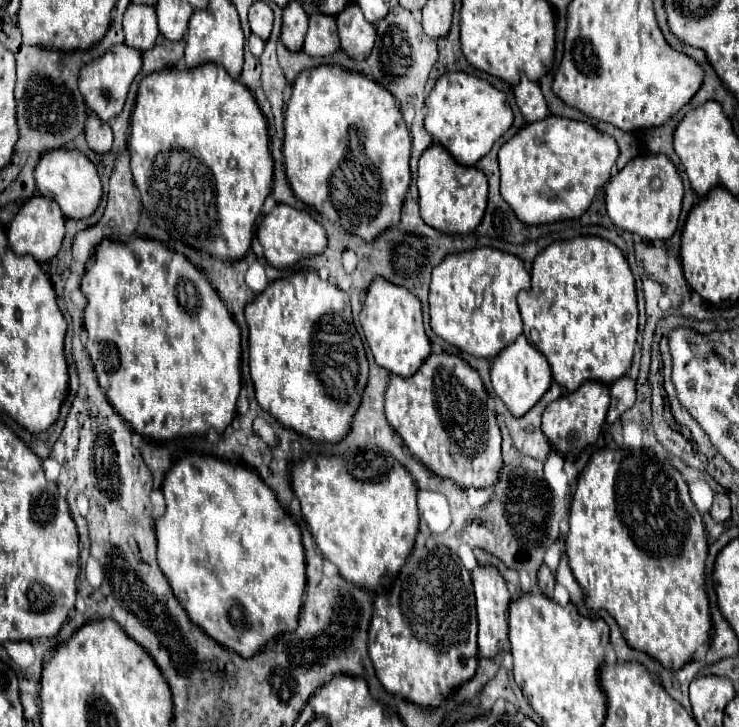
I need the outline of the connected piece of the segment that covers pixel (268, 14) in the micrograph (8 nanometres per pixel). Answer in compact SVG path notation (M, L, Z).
M255 1L249 9L249 25L257 37L267 41L273 29L273 11L263 1Z

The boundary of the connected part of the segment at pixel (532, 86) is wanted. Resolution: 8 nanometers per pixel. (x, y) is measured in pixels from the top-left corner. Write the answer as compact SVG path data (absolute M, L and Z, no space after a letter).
M521 77L521 81L513 87L513 93L515 93L515 101L517 101L523 117L529 123L543 121L549 115L545 97L543 97L543 93L539 89L539 83L529 81L527 77Z

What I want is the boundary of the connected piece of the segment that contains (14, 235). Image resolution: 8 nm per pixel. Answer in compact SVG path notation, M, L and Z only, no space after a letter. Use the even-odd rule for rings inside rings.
M41 195L31 197L17 211L17 215L13 217L13 221L7 229L9 247L17 255L31 255L37 261L49 261L51 257L55 257L61 247L63 235L65 235L65 215L61 213L59 205L55 205L55 201L51 201L49 197L41 197Z

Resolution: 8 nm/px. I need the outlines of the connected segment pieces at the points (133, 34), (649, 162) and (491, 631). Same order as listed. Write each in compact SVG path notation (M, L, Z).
M131 3L123 15L123 31L125 43L133 49L147 51L153 49L159 37L157 15L151 5L135 5Z
M639 155L631 159L605 185L605 205L611 221L643 239L669 239L679 221L683 183L677 167L665 155Z
M479 565L471 579L477 599L479 655L495 657L507 641L507 609L511 603L507 583L493 565Z

